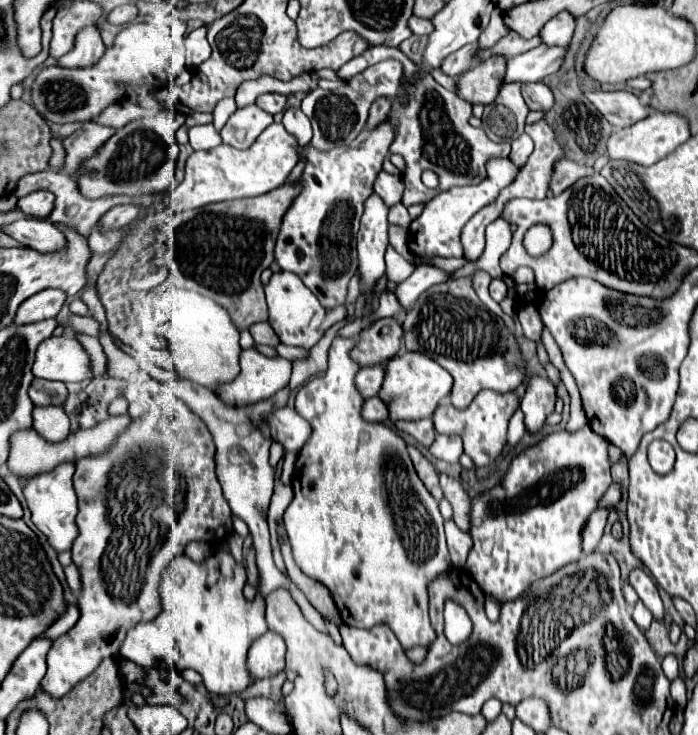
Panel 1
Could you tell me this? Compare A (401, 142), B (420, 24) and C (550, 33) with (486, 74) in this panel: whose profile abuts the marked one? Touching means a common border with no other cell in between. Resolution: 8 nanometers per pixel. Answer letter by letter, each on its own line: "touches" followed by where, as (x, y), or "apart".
A: touches (464, 99)
B: apart
C: apart

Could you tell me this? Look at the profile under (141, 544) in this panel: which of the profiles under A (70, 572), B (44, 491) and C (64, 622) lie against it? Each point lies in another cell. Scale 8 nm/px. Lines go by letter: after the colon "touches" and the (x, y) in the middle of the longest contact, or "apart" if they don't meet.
A: touches (81, 577)
B: touches (77, 508)
C: touches (74, 623)

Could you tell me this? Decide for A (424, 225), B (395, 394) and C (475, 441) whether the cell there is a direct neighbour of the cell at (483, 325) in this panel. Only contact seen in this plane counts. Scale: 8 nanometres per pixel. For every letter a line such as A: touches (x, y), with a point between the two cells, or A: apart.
A: apart
B: touches (439, 365)
C: touches (475, 397)

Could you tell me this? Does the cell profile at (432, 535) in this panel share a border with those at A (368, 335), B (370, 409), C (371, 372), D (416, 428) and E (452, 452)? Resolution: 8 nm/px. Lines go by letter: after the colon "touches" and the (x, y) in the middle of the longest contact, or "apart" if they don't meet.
A: touches (351, 352)
B: touches (365, 418)
C: touches (356, 385)
D: touches (398, 430)
E: apart

